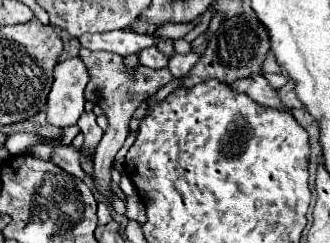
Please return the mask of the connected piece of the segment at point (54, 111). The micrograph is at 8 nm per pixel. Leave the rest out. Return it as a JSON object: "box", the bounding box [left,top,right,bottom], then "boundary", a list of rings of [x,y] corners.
{"box":[48,57,88,127],"boundary":[[[80,57],[60,61],[54,69],[54,83],[48,95],[48,123],[56,127],[76,125],[84,113],[84,87],[88,85],[86,67]]]}

